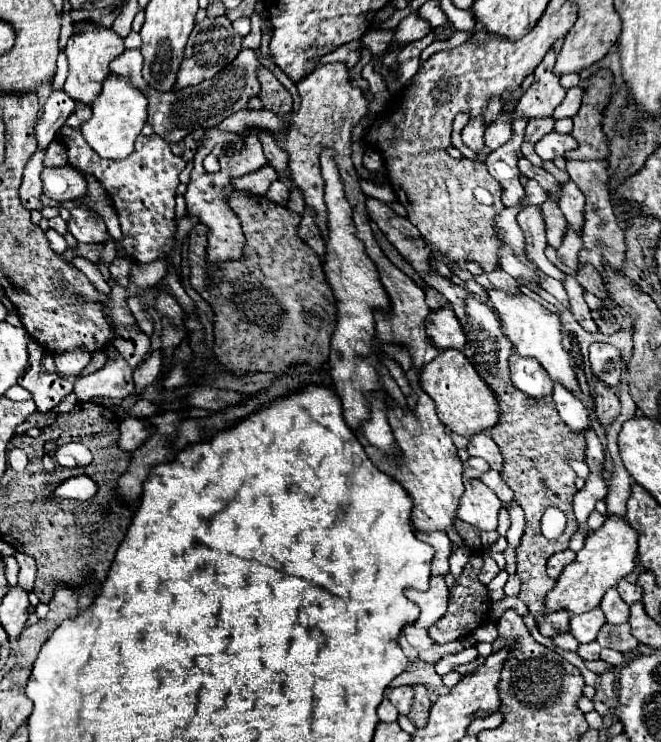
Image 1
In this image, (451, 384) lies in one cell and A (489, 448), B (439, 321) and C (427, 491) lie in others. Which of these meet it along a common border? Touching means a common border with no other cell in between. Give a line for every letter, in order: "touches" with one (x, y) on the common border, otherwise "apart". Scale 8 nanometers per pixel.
A: touches (476, 433)
B: touches (452, 347)
C: touches (433, 401)

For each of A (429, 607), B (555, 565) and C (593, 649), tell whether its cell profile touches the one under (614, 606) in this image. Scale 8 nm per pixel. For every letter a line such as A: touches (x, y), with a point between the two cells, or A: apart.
A: apart
B: apart
C: apart

